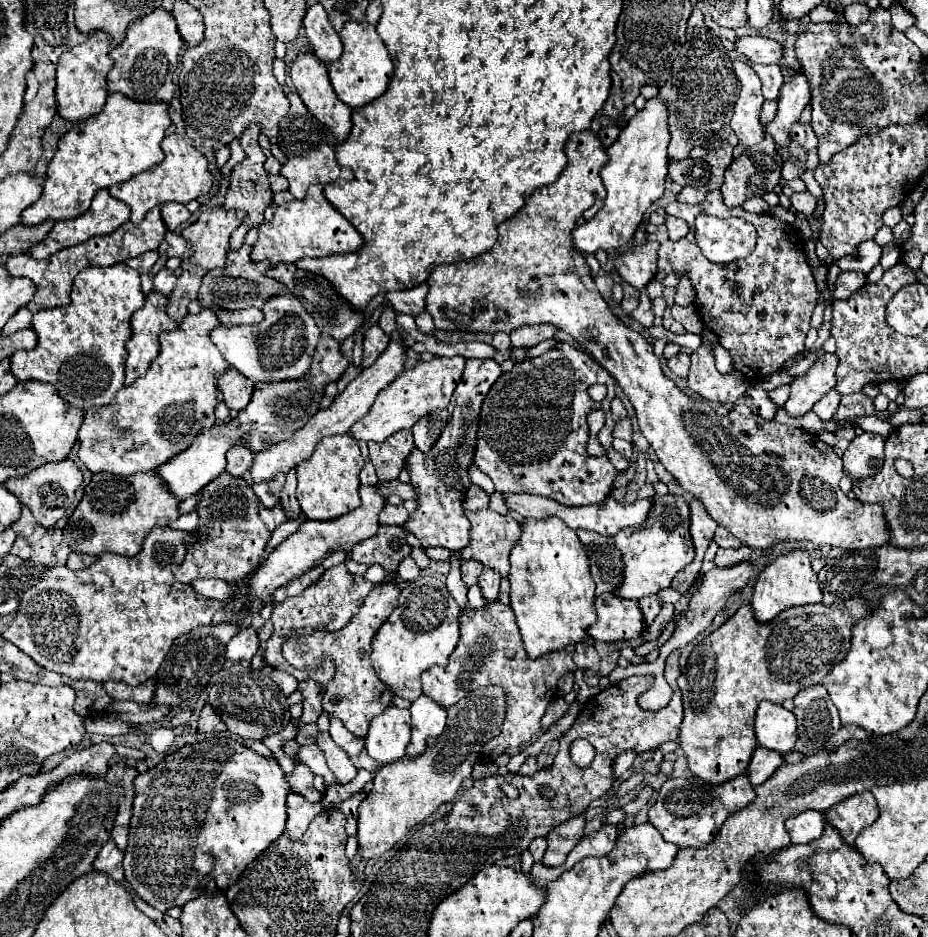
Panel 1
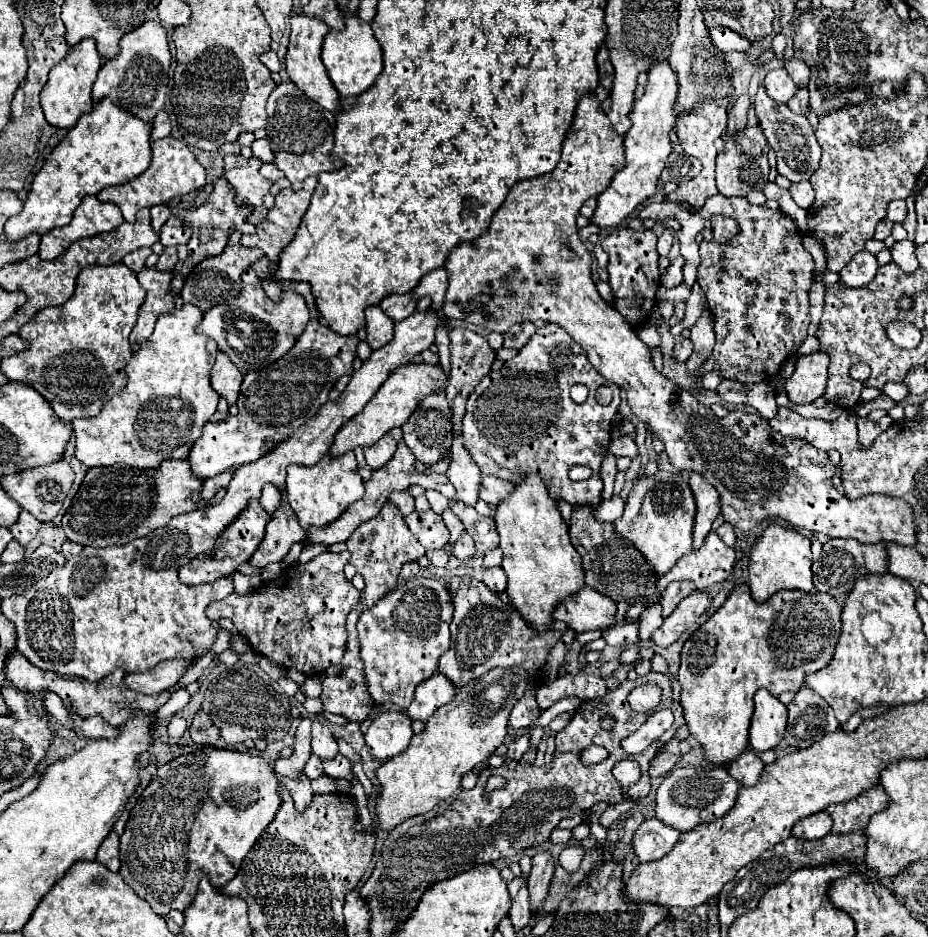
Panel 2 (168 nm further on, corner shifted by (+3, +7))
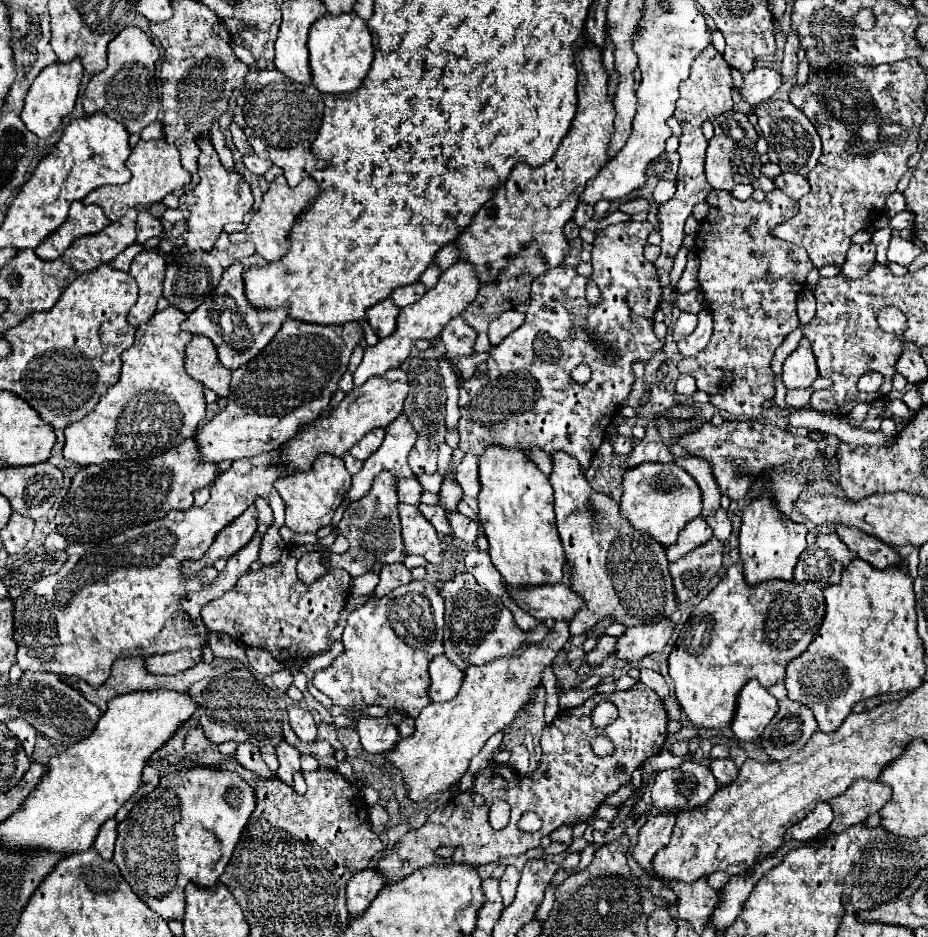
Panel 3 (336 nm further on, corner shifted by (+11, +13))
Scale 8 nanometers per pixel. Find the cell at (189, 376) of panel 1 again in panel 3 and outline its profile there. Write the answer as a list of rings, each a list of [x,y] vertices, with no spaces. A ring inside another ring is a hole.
[[[167,306],[137,328],[133,348],[121,354],[123,368],[119,382],[113,384],[99,404],[83,420],[65,428],[63,456],[81,466],[105,460],[141,460],[157,456],[193,438],[205,416],[205,386],[185,372],[185,348],[193,338],[179,324],[187,318],[175,306]]]

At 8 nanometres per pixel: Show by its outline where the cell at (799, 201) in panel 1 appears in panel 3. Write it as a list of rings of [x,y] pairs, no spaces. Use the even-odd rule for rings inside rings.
[[[781,174],[775,180],[775,186],[779,190],[783,190],[787,196],[791,196],[793,200],[799,200],[801,196],[805,196],[809,192],[809,182],[803,176],[797,174]]]

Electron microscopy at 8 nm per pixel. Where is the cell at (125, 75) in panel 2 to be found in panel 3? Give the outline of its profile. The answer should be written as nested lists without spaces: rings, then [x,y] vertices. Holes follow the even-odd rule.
[[[137,26],[125,28],[109,42],[109,60],[107,68],[95,76],[91,76],[85,94],[83,108],[85,114],[95,114],[103,110],[113,120],[125,124],[125,128],[135,134],[145,126],[157,120],[159,112],[159,94],[155,86],[155,62],[159,58],[159,48],[151,42],[151,38]]]

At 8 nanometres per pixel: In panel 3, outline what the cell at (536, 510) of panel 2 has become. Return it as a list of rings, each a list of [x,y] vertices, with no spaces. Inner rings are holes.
[[[487,448],[483,456],[479,456],[479,520],[483,524],[485,536],[489,540],[489,556],[493,566],[505,578],[511,588],[529,588],[543,584],[557,584],[565,580],[565,552],[555,526],[553,512],[553,488],[549,478],[523,454],[507,448]]]

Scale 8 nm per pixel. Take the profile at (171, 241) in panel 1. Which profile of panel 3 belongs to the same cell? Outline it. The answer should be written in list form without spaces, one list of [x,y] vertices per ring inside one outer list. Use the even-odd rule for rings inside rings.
[[[180,208],[166,209],[165,214],[163,214],[163,220],[169,222],[169,224],[175,224],[175,222],[187,221],[189,215],[188,210]]]

